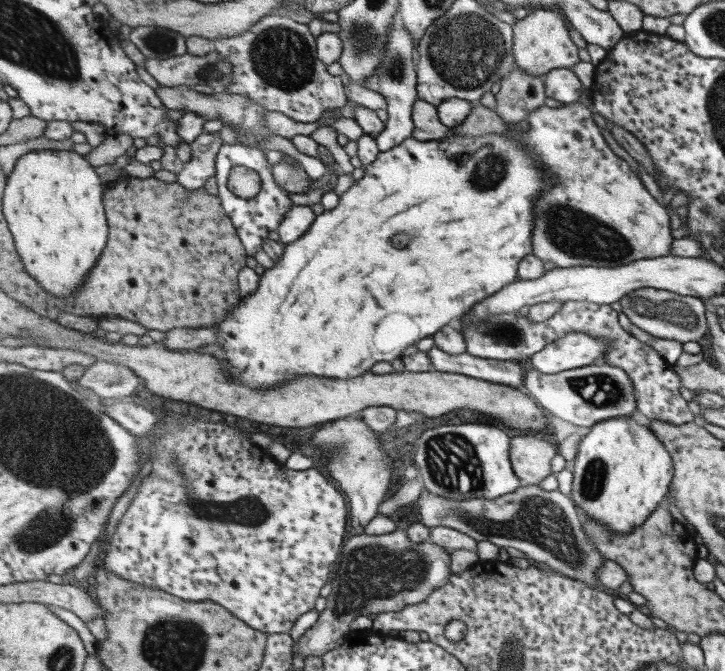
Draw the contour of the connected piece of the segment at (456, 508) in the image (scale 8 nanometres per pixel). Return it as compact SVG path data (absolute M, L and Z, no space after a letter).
M524 485L515 493L495 501L487 501L486 499L459 501L434 496L426 488L422 488L421 496L413 507L419 517L419 522L429 528L448 527L463 532L474 540L492 542L499 548L515 548L527 555L527 559L533 563L548 567L577 581L585 582L589 588L603 588L603 583L599 581L597 572L603 568L605 557L599 549L595 548L595 543L586 534L581 512L573 503L571 494L565 496L559 490L546 492L538 485Z

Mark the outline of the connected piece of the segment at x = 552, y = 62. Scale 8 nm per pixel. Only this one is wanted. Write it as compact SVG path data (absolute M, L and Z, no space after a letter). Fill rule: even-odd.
M532 10L514 25L514 42L516 67L531 76L545 76L553 69L572 69L581 63L579 50L569 36L569 24L561 11Z

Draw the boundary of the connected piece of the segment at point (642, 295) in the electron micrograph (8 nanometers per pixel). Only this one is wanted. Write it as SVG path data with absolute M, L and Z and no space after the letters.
M643 287L625 295L619 300L621 314L629 316L631 322L656 337L684 342L700 341L707 329L703 299L689 295L674 293L670 290Z

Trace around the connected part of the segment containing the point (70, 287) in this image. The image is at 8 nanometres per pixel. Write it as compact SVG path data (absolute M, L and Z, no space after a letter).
M43 149L22 156L8 176L4 213L25 269L59 298L81 290L110 240L101 176L74 151Z

